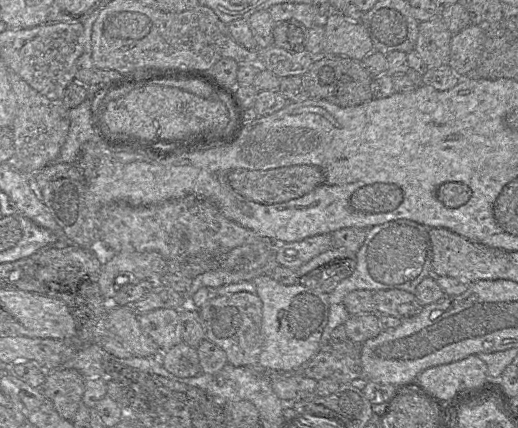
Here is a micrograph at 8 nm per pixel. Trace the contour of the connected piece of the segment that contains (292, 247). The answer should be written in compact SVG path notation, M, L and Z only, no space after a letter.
M319 234L300 241L277 245L275 261L277 264L298 269L315 256L332 249L332 235Z

